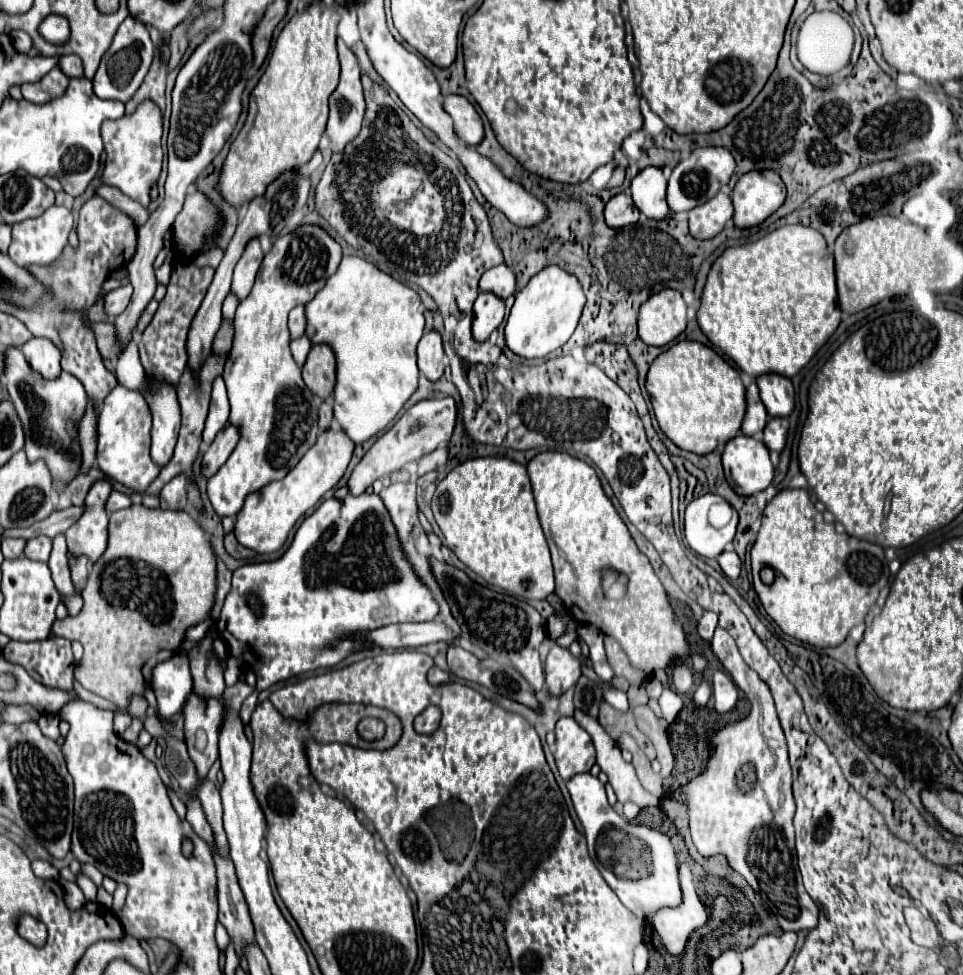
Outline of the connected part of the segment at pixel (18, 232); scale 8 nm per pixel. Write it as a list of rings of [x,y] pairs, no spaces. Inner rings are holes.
[[[52,205],[40,217],[12,225],[12,243],[10,243],[10,249],[8,249],[8,257],[20,267],[50,265],[52,261],[60,259],[60,253],[68,245],[68,235],[72,231],[72,227],[74,227],[72,213],[66,207]]]

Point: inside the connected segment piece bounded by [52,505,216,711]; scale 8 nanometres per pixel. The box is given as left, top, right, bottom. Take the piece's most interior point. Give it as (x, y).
(157, 579)

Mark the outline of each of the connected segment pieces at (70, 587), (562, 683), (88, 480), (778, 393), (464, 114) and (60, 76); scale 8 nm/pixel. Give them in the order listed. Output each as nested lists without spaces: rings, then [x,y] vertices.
[[[64,535],[54,537],[54,549],[52,549],[48,567],[50,567],[50,571],[52,571],[52,579],[54,579],[54,583],[56,583],[56,589],[58,589],[64,597],[76,597],[76,595],[80,595],[80,591],[76,589],[76,585],[74,585],[74,581],[72,581],[66,553],[68,553],[68,549],[66,549]]]
[[[554,645],[546,659],[546,687],[548,693],[560,697],[580,677],[580,659],[574,659],[568,649]]]
[[[90,467],[86,473],[78,475],[72,485],[68,485],[68,489],[64,493],[60,493],[58,497],[58,503],[56,503],[56,511],[62,511],[62,509],[68,509],[68,507],[82,507],[86,495],[88,495],[88,489],[92,487],[92,481],[100,481],[100,471],[94,467]]]
[[[758,377],[756,385],[760,389],[760,399],[768,409],[770,417],[788,417],[794,409],[794,387],[788,377]]]
[[[448,95],[442,103],[444,111],[454,121],[454,133],[468,145],[478,145],[484,137],[484,127],[474,105],[460,95]]]
[[[60,67],[48,71],[40,81],[22,85],[22,97],[32,103],[46,103],[60,97],[68,87],[68,77],[62,73]]]

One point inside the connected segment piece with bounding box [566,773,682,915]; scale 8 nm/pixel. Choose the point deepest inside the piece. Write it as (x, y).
(640, 864)

